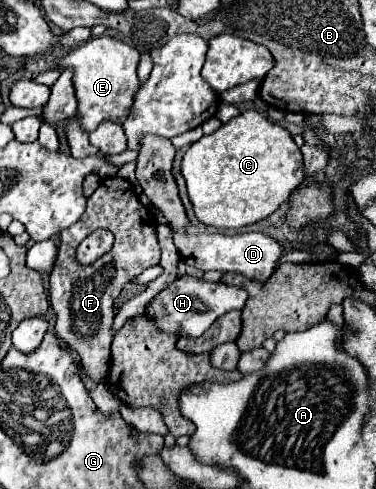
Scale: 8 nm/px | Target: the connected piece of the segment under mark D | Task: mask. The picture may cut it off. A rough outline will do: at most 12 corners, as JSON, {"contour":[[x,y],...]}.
{"contour":[[173,231],[183,261],[267,281],[281,245],[265,233]]}

